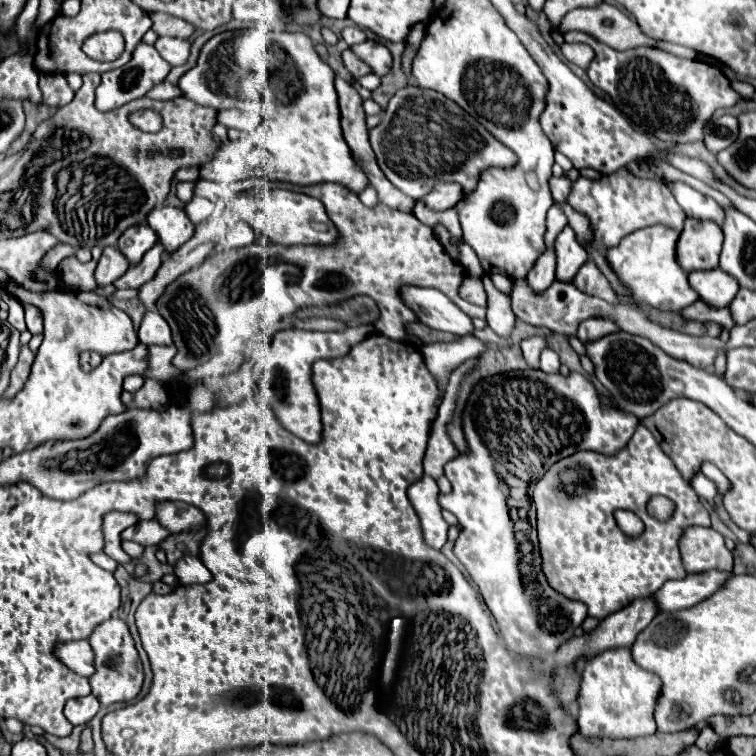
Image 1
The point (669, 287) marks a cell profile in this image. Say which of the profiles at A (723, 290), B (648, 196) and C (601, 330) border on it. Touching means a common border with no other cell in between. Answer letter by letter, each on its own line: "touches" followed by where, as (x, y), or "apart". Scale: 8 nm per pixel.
A: touches (691, 286)
B: touches (644, 227)
C: apart

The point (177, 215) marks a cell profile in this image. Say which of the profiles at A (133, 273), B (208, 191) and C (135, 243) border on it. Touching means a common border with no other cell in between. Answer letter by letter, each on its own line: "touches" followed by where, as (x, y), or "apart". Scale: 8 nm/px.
A: touches (161, 245)
B: apart
C: touches (152, 231)

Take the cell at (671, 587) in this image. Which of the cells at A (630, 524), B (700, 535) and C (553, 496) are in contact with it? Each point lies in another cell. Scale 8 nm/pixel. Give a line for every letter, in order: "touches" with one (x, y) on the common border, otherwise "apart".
A: apart
B: touches (710, 570)
C: touches (666, 581)

